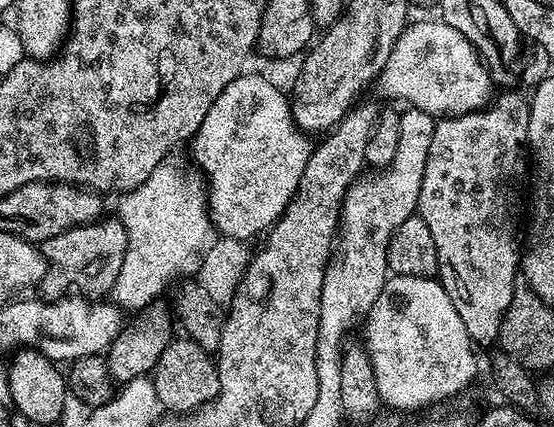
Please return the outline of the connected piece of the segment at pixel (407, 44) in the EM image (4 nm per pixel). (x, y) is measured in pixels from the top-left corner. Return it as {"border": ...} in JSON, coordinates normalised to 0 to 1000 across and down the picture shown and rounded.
{"border":[[[794,42],[760,47],[755,56],[745,52],[727,70],[706,117],[706,136],[699,136],[699,155],[691,155],[686,197],[706,232],[733,234],[733,246],[774,262],[785,276],[859,262],[884,241],[894,215],[890,180],[883,176],[875,143],[868,138],[861,115],[850,108],[850,98],[843,98],[843,89],[836,89],[836,80],[829,80],[829,70],[821,70],[821,61],[807,61]]]}

